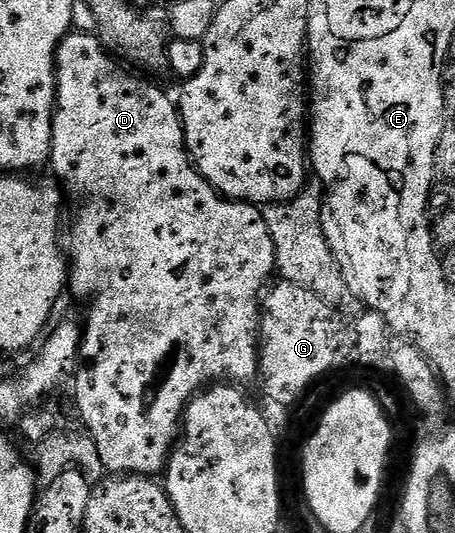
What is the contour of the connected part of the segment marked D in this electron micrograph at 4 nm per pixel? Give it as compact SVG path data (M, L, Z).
M72 31L63 38L55 52L55 114L53 115L53 131L51 132L51 160L49 169L56 173L58 184L68 194L76 193L79 196L79 206L75 209L75 222L71 225L71 242L65 245L65 252L69 258L69 293L81 300L87 301L91 297L91 306L87 309L87 325L82 326L83 342L79 344L79 360L73 374L73 386L75 385L75 405L79 408L79 417L83 420L82 428L90 434L93 443L96 444L97 453L100 456L106 472L111 475L159 475L167 468L167 459L172 449L175 448L181 437L181 418L196 393L208 388L212 383L243 383L239 381L255 381L259 376L259 319L261 316L261 294L268 288L275 267L275 244L273 235L267 226L264 210L258 205L246 201L232 201L230 197L216 191L210 183L204 179L195 168L190 153L187 152L187 140L183 137L183 118L177 108L173 97L170 97L163 89L158 89L151 81L143 77L134 77L127 69L122 69L120 62L111 53L103 48L94 32L85 33Z

